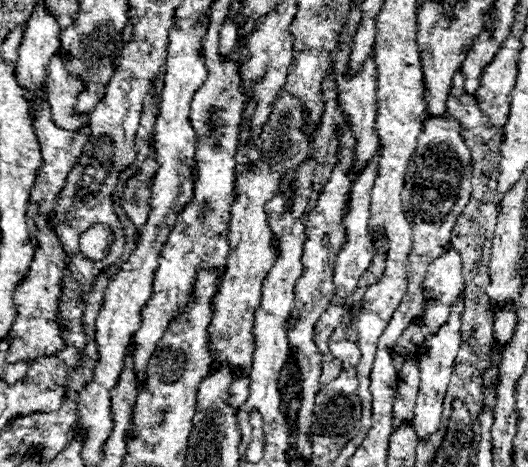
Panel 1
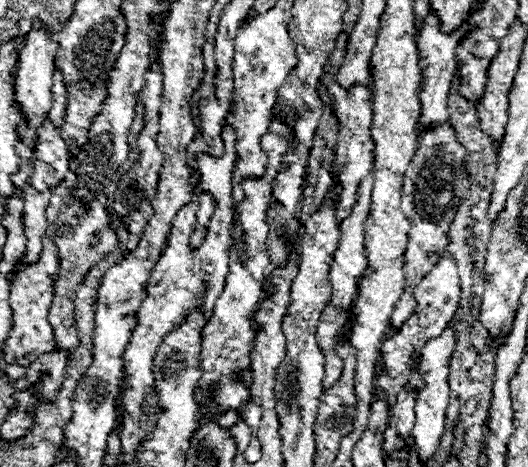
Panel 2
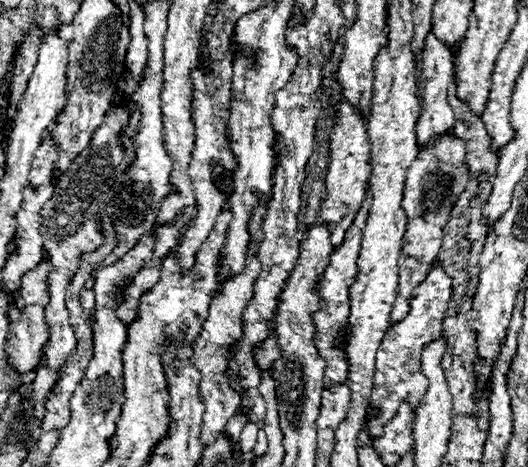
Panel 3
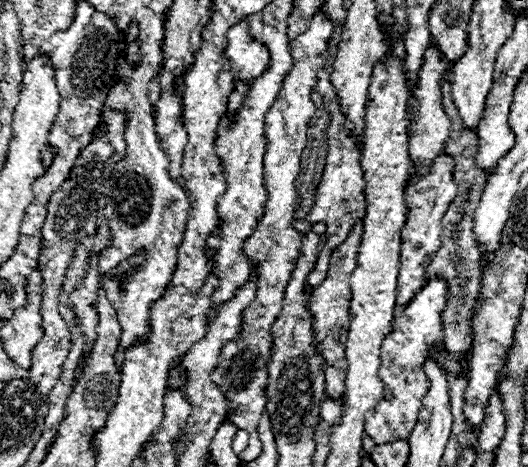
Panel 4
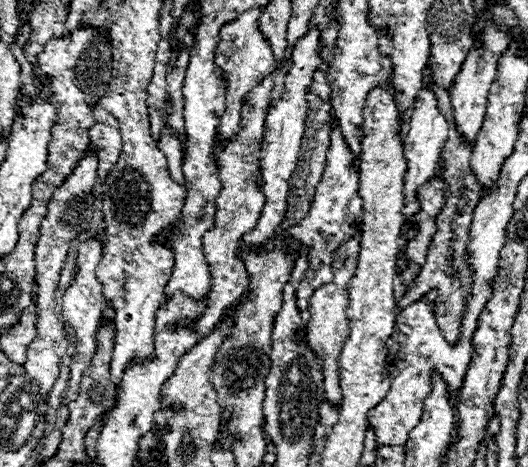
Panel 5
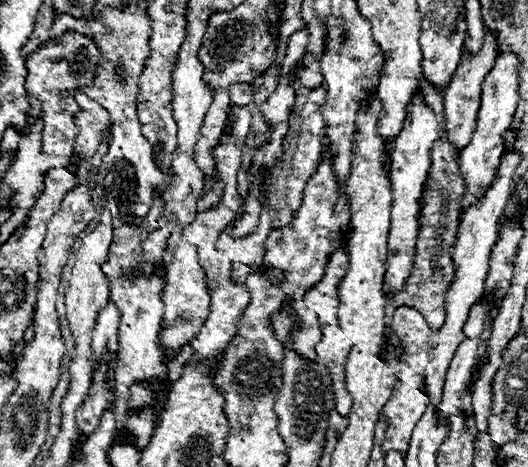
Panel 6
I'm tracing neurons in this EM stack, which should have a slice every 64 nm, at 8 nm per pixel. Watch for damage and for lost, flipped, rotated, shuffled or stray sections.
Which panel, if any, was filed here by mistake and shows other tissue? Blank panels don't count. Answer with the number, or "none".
none

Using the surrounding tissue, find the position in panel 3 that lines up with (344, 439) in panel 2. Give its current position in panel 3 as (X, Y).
(344, 431)

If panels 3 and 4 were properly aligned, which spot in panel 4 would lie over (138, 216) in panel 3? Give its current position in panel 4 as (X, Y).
(139, 213)

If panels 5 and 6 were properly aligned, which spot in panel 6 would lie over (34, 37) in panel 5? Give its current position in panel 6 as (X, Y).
(24, 30)

